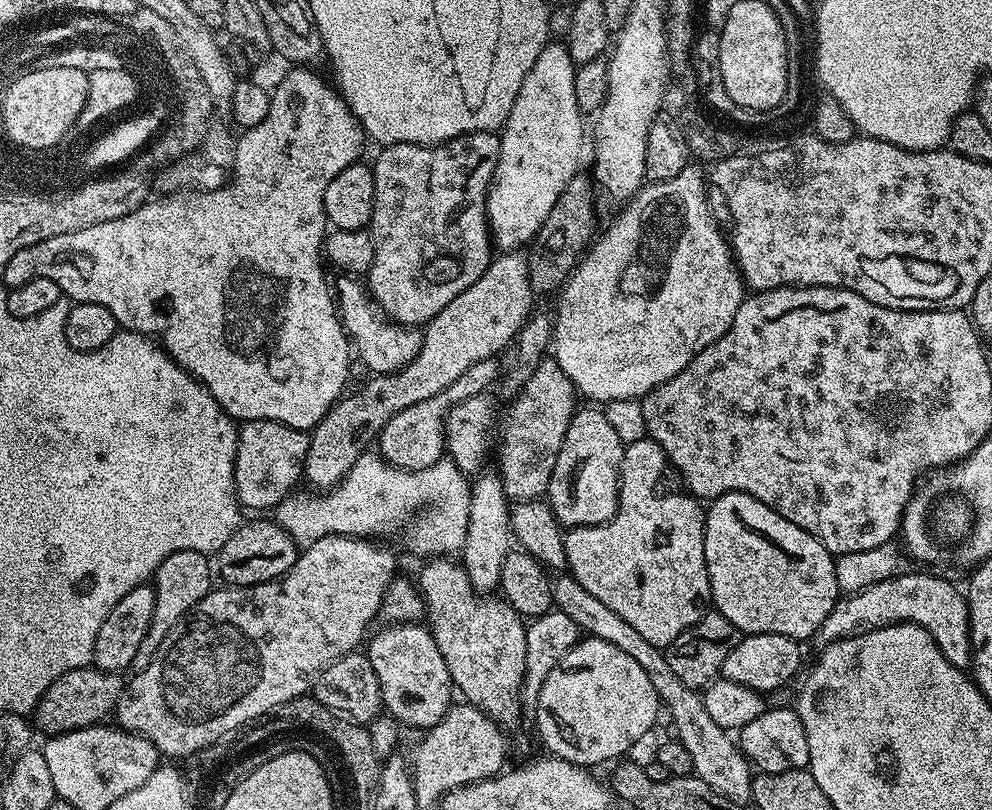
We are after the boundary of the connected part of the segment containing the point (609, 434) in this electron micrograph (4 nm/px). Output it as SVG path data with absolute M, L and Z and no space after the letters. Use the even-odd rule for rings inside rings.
M584 406L572 417L564 432L564 441L556 455L554 474L550 474L546 503L556 516L556 521L565 529L589 528L591 524L605 524L616 513L620 502L620 463L624 457L626 445L610 427L607 415L599 407Z

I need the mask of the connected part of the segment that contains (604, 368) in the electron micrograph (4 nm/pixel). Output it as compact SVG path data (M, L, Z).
M695 166L684 168L682 174L669 180L645 183L631 201L623 205L620 211L624 212L617 214L616 221L609 226L608 232L599 233L598 239L585 251L580 263L564 283L558 296L560 305L556 308L556 316L554 315L550 348L558 366L562 366L562 374L570 378L570 382L583 399L584 396L588 399L585 401L640 400L659 384L670 382L670 378L686 370L686 366L699 352L706 350L706 346L710 346L715 340L722 338L722 334L730 330L730 322L734 322L734 314L738 314L738 306L742 306L746 298L746 285L740 269L736 267L729 241L725 233L724 236L720 233L720 228L716 225L711 210L708 209L708 196L704 193L704 184L706 188L705 173L703 176Z

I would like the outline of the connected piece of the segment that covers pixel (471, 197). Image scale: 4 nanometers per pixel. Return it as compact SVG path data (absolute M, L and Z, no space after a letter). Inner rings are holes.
M468 132L465 136L448 140L444 144L431 146L427 144L389 144L381 147L379 151L380 153L376 156L376 164L371 165L374 174L374 210L372 211L370 231L372 240L376 244L376 250L372 269L366 273L366 287L372 299L395 323L424 326L428 321L433 320L443 308L450 306L450 302L454 302L454 298L458 298L458 294L462 294L462 290L474 286L474 282L478 282L478 278L482 278L482 274L494 259L494 245L488 227L486 202L492 175L498 166L500 138L496 132Z

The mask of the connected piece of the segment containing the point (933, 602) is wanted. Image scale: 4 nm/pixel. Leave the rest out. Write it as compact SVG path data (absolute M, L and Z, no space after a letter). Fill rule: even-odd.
M907 570L900 576L886 578L885 581L871 585L861 592L852 595L845 595L836 601L834 610L822 622L822 626L816 631L814 637L817 645L833 644L836 640L842 640L845 636L854 636L858 632L869 628L884 628L887 624L917 624L926 629L934 638L934 642L942 650L942 654L956 668L967 669L970 664L970 657L974 651L972 638L968 635L968 602L963 591L960 592L948 580L935 576L932 570Z

